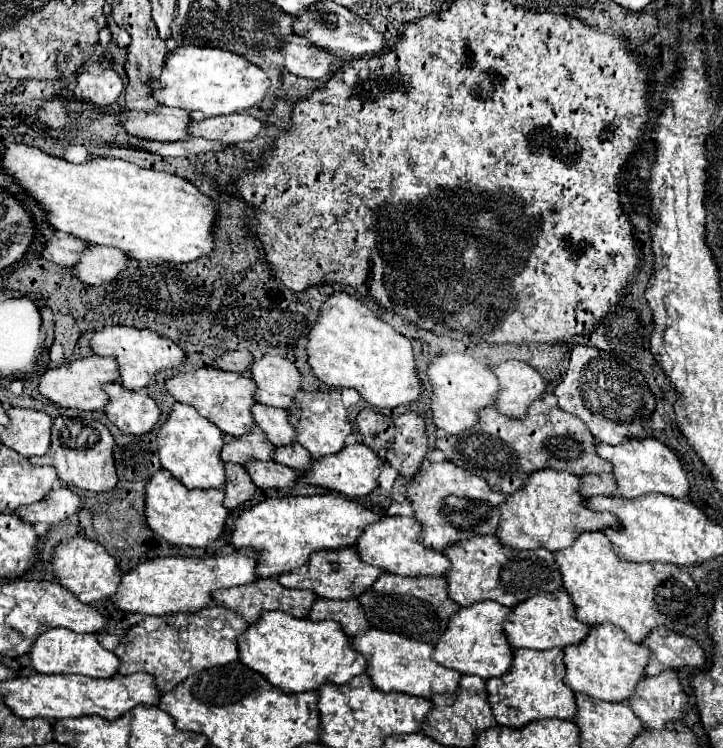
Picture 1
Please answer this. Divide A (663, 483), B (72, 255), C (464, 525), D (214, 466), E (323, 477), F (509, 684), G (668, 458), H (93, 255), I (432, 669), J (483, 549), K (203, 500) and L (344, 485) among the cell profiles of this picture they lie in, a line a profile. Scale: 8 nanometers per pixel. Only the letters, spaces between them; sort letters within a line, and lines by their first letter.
A G
B
C
D
E L
F
H
I
J
K

